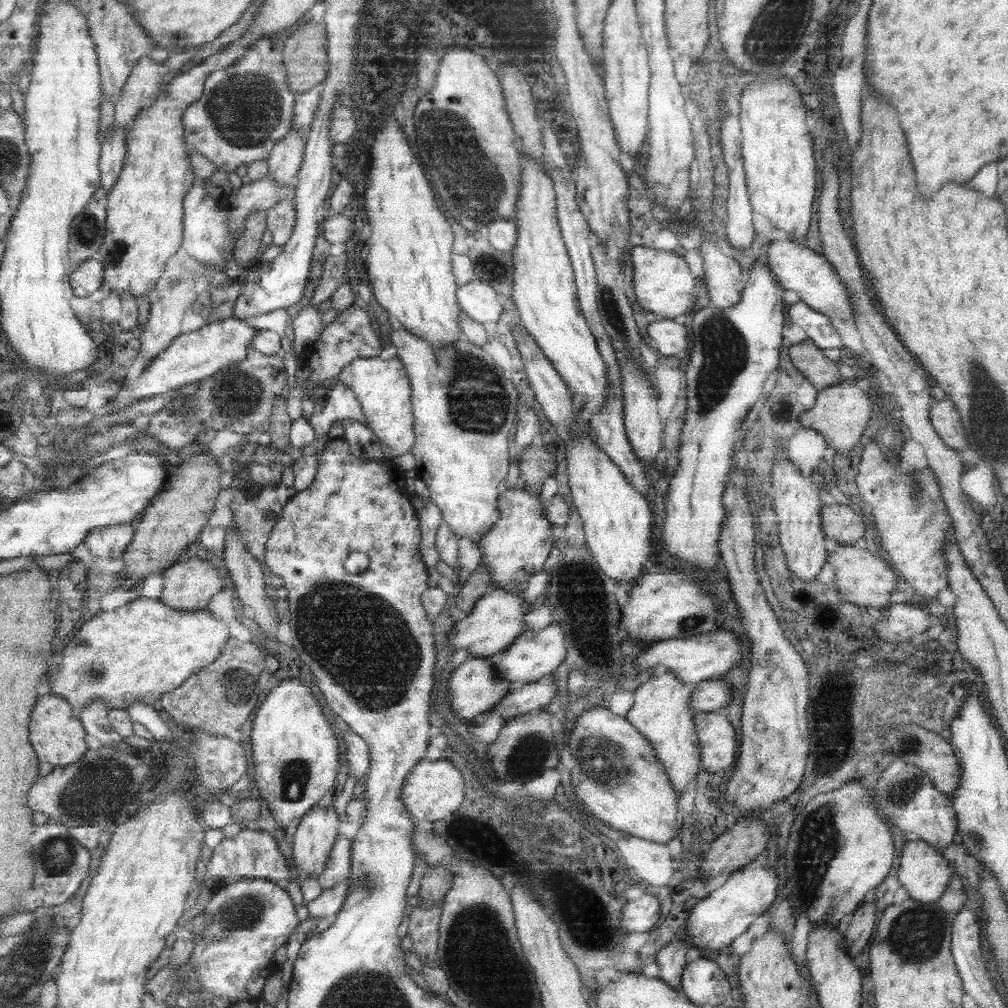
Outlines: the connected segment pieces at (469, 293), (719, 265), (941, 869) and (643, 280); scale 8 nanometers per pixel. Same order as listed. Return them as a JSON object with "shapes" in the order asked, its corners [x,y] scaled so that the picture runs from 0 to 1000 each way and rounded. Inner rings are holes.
{"shapes":[[[[473,276],[457,286],[454,290],[454,299],[458,309],[478,322],[491,323],[500,308],[491,287]]],[[[698,240],[693,247],[704,303],[712,309],[728,304],[738,288],[738,270],[732,259],[726,254],[718,253],[706,240]]],[[[915,832],[900,834],[892,845],[890,872],[905,894],[914,897],[930,895],[940,879],[946,860],[936,848]]],[[[645,244],[629,245],[625,248],[625,260],[629,267],[629,292],[639,309],[651,312],[653,316],[669,316],[685,310],[688,302],[688,284],[693,276],[687,273],[680,255]]]]}

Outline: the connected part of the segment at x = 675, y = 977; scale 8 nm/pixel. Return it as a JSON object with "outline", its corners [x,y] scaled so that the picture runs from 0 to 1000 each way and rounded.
{"outline":[[[668,933],[652,944],[651,954],[655,963],[654,971],[669,982],[676,983],[676,968],[681,955],[683,937],[677,933]]]}

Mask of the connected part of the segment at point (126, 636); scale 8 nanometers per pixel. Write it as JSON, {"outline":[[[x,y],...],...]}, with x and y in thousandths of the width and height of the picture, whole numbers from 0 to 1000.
{"outline":[[[141,591],[116,604],[99,606],[87,612],[77,627],[70,630],[72,634],[61,647],[59,664],[51,671],[51,687],[65,691],[74,700],[78,711],[86,700],[94,696],[104,696],[109,703],[123,704],[136,696],[159,699],[165,688],[179,683],[188,672],[218,652],[230,632],[227,619],[216,615],[207,603],[185,607],[171,603],[160,593]]]}

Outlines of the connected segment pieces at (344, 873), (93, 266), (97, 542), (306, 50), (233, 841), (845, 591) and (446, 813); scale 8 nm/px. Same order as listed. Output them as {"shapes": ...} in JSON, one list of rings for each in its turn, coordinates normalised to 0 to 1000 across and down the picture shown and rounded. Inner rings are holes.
{"shapes":[[[[338,827],[328,847],[326,861],[315,869],[320,883],[333,881],[336,877],[346,873],[350,858],[350,832]]],[[[91,256],[74,266],[72,284],[77,295],[87,295],[103,286],[105,266],[100,256]]],[[[123,520],[96,524],[90,528],[84,539],[95,553],[119,554],[124,552],[127,543],[134,535],[135,527],[135,522]]],[[[307,21],[284,36],[283,63],[287,84],[295,94],[321,84],[325,75],[326,38],[322,22]]],[[[243,821],[239,827],[232,831],[222,831],[212,842],[212,848],[205,859],[206,864],[202,875],[206,871],[212,871],[212,869],[220,869],[225,873],[228,871],[237,873],[249,869],[251,872],[267,872],[284,881],[288,877],[290,869],[288,856],[276,839],[274,831],[270,829],[270,826],[258,822],[246,823]],[[228,867],[229,870],[226,870]]],[[[831,541],[822,551],[821,559],[828,569],[828,583],[839,597],[844,597],[858,605],[861,601],[873,606],[882,602],[883,590],[891,575],[887,564],[883,563],[877,555],[871,550],[866,550],[862,546],[853,545],[847,541]]],[[[438,753],[434,756],[419,754],[415,761],[407,767],[407,772],[401,782],[401,798],[414,816],[421,814],[431,816],[448,813],[454,808],[460,794],[462,794],[460,768],[452,758],[448,758],[446,753]]]]}

